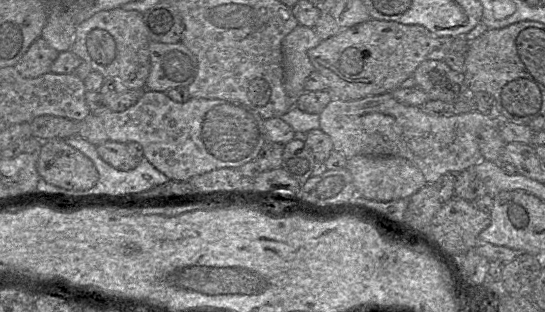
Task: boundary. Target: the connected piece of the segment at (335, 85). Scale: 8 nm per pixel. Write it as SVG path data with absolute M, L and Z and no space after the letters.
M371 18L321 40L318 46L308 51L308 57L314 71L325 78L332 99L351 101L382 95L399 88L434 50L465 54L468 44L464 37L439 37L420 25Z

